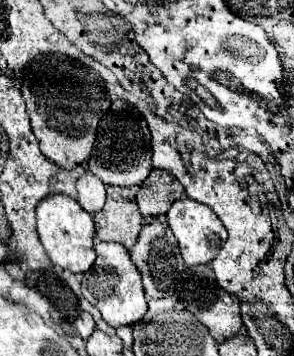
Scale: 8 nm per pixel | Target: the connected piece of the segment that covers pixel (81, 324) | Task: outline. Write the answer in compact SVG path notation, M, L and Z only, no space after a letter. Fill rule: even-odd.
M82 312L76 318L76 330L78 330L78 334L80 334L82 340L88 340L88 336L94 332L94 318L88 312Z

